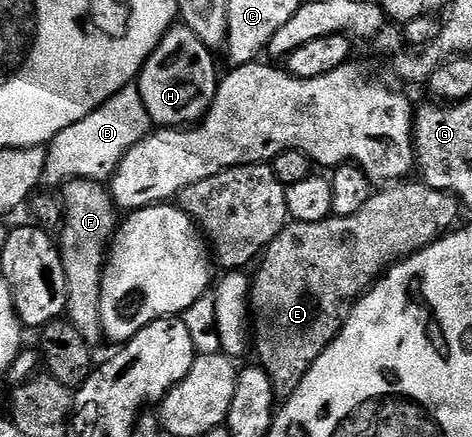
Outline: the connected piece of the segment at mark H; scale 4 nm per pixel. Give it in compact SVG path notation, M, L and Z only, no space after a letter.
M186 26L172 27L137 77L141 100L145 102L152 125L163 128L194 126L211 111L221 79L221 72L215 69L215 56L193 30Z

